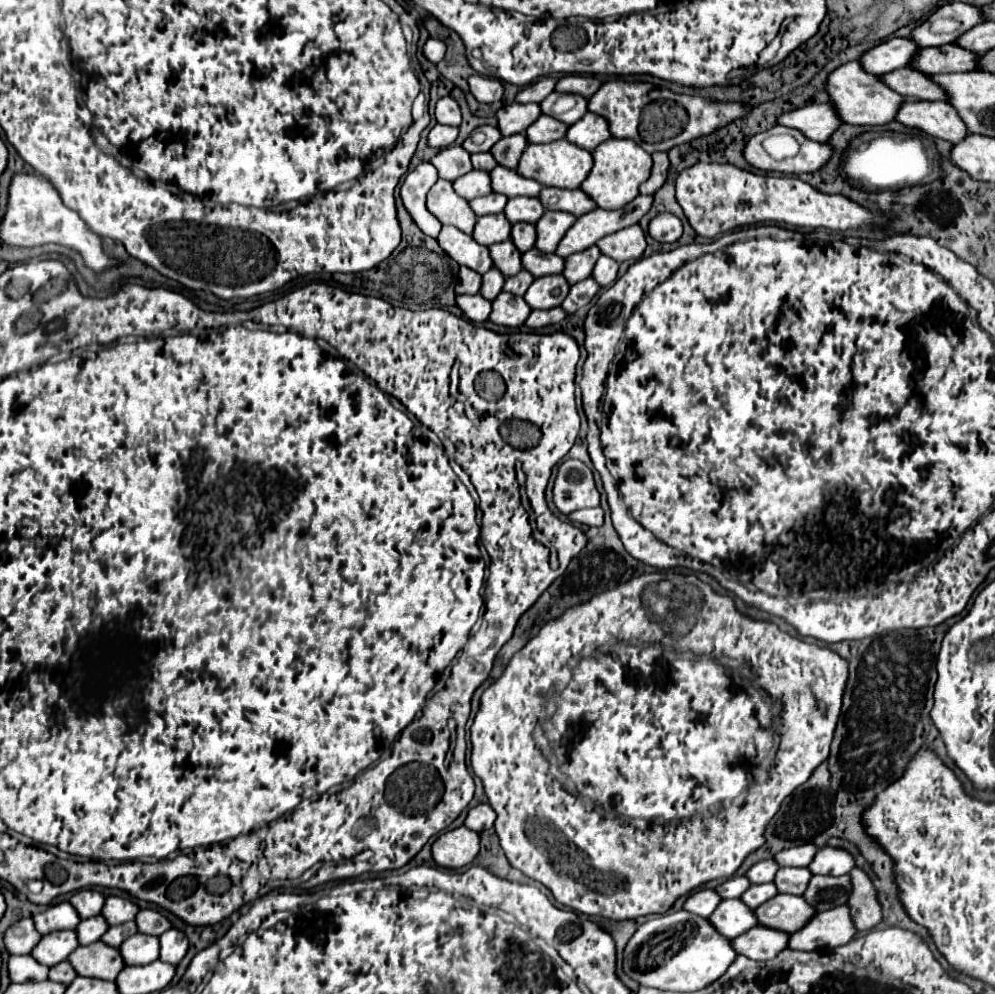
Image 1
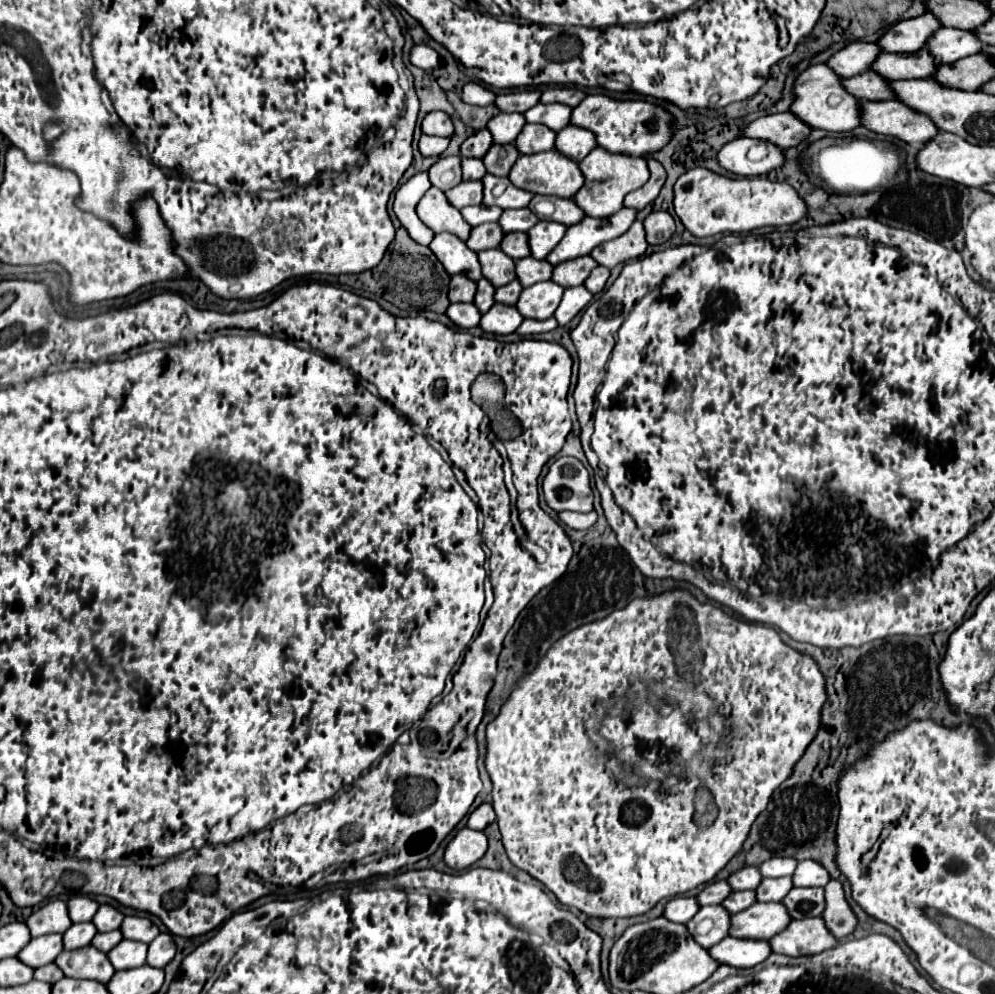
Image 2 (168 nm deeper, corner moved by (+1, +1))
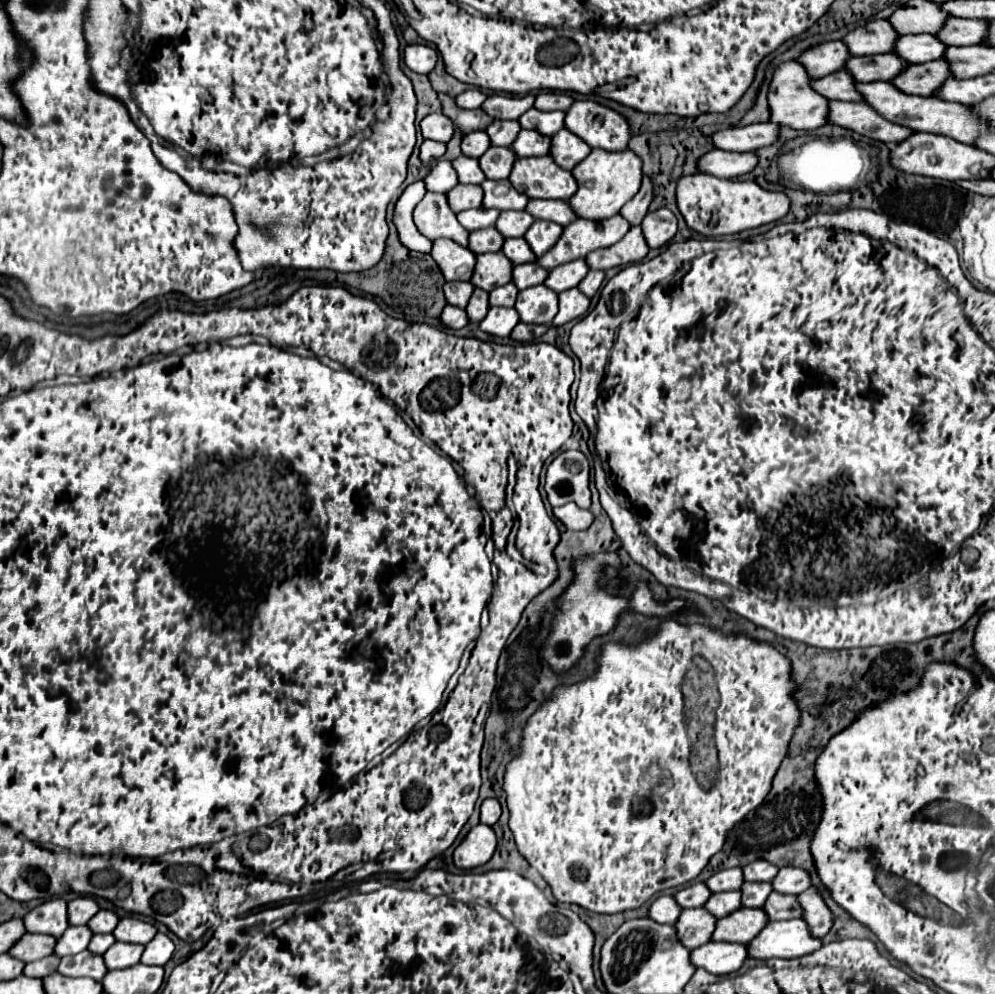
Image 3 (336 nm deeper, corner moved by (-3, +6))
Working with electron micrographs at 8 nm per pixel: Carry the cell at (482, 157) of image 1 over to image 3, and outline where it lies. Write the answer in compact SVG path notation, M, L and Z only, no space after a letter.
M461 155L453 161L453 167L459 175L459 183L483 183L485 181L485 173L479 167L479 161L467 155Z

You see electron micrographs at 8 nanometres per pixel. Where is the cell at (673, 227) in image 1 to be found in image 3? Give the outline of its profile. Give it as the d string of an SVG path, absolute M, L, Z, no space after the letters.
M663 207L663 209L647 213L641 223L641 229L643 229L645 241L649 243L649 247L657 249L669 243L673 235L677 233L677 217L673 215L673 211Z

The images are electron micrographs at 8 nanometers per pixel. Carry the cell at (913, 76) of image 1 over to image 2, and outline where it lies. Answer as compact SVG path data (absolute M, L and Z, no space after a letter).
M871 70L863 72L861 76L845 78L843 88L847 88L847 92L851 92L851 96L855 96L857 100L881 102L881 100L891 100L893 96L893 92L889 90L889 82Z

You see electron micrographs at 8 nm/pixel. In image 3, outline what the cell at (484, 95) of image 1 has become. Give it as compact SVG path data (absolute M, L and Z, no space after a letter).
M467 89L463 95L459 95L455 101L459 107L463 109L477 109L483 105L483 101L487 99L487 95L481 89Z

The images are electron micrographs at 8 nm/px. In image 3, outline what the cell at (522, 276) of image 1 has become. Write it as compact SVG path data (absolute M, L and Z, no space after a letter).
M507 283L507 285L501 285L501 287L495 287L491 293L489 293L489 303L491 305L501 305L501 307L513 307L515 305L515 299L517 299L517 287L515 283Z

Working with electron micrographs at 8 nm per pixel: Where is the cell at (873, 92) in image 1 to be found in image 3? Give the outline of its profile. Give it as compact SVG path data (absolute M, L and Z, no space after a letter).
M787 61L783 65L777 67L775 75L773 75L773 83L769 87L769 107L771 107L771 121L783 125L783 127L791 127L791 129L801 129L801 131L809 131L809 129L819 129L823 125L829 123L829 99L819 95L813 87L811 87L813 79L807 73L807 69L797 63L797 61Z

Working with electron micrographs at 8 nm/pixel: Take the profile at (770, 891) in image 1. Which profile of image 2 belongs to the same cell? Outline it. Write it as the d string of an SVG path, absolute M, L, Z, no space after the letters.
M745 890L745 892L731 892L731 896L727 896L727 900L723 900L723 908L727 908L729 914L737 914L745 908L749 908L755 902L755 892L753 890Z

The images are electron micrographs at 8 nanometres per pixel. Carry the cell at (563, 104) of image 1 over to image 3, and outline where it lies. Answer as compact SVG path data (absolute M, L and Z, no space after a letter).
M529 109L519 117L519 123L523 129L535 129L543 135L555 135L559 129L565 127L565 113L563 111L539 111L539 109Z

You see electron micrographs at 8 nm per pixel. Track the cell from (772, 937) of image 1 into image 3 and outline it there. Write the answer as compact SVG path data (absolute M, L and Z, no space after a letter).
M709 941L703 947L693 949L695 967L707 969L709 973L715 973L715 975L727 975L741 969L747 957L749 957L747 945L741 945L741 943Z

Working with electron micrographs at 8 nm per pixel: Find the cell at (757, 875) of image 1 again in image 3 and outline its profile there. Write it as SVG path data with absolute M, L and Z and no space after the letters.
M741 867L727 869L727 871L719 871L711 879L707 879L707 887L711 887L713 893L741 889L743 883L745 883L745 877L743 877L743 869Z

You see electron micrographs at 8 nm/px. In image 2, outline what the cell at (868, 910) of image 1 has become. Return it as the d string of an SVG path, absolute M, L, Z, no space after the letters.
M831 880L825 886L825 910L821 916L827 924L827 930L837 938L851 934L853 928L857 926L857 918L855 918L853 910L849 908L849 904L843 896L841 882Z

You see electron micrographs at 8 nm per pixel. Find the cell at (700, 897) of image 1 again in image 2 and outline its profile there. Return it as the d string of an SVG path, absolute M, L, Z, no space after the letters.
M677 896L665 904L663 916L671 922L687 924L687 920L691 920L697 910L699 910L699 904L695 902L693 896Z

